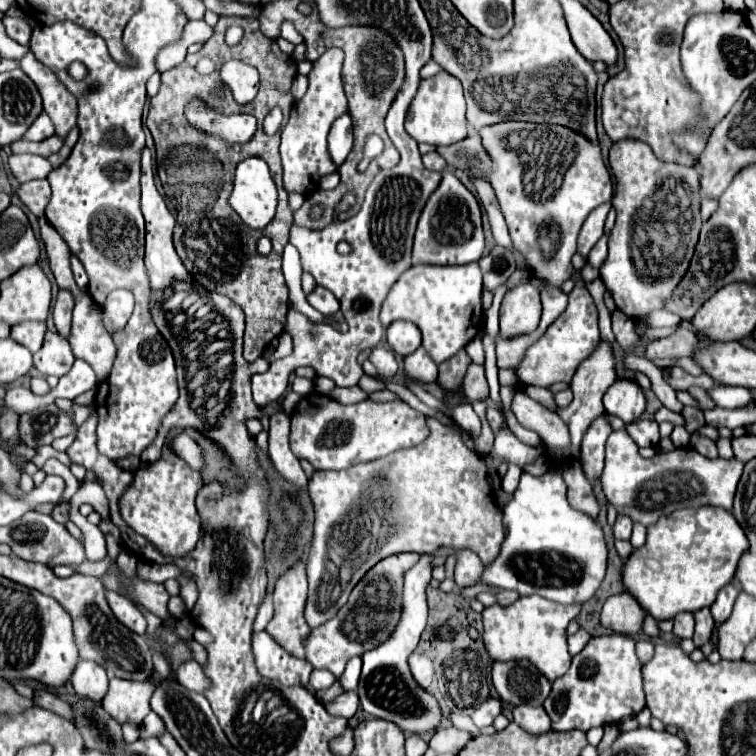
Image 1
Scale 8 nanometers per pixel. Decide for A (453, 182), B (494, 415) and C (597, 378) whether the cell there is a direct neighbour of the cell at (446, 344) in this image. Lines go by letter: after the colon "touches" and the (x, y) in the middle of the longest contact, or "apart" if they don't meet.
A: touches (445, 265)
B: apart
C: apart

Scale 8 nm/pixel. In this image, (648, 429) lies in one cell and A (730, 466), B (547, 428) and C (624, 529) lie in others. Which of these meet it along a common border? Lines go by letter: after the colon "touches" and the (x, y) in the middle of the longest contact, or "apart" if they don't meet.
A: touches (631, 438)
B: apart
C: apart

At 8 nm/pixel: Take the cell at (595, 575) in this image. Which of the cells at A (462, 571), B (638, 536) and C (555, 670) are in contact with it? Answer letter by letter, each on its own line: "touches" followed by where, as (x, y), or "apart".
A: touches (481, 572)
B: apart
C: touches (550, 600)

